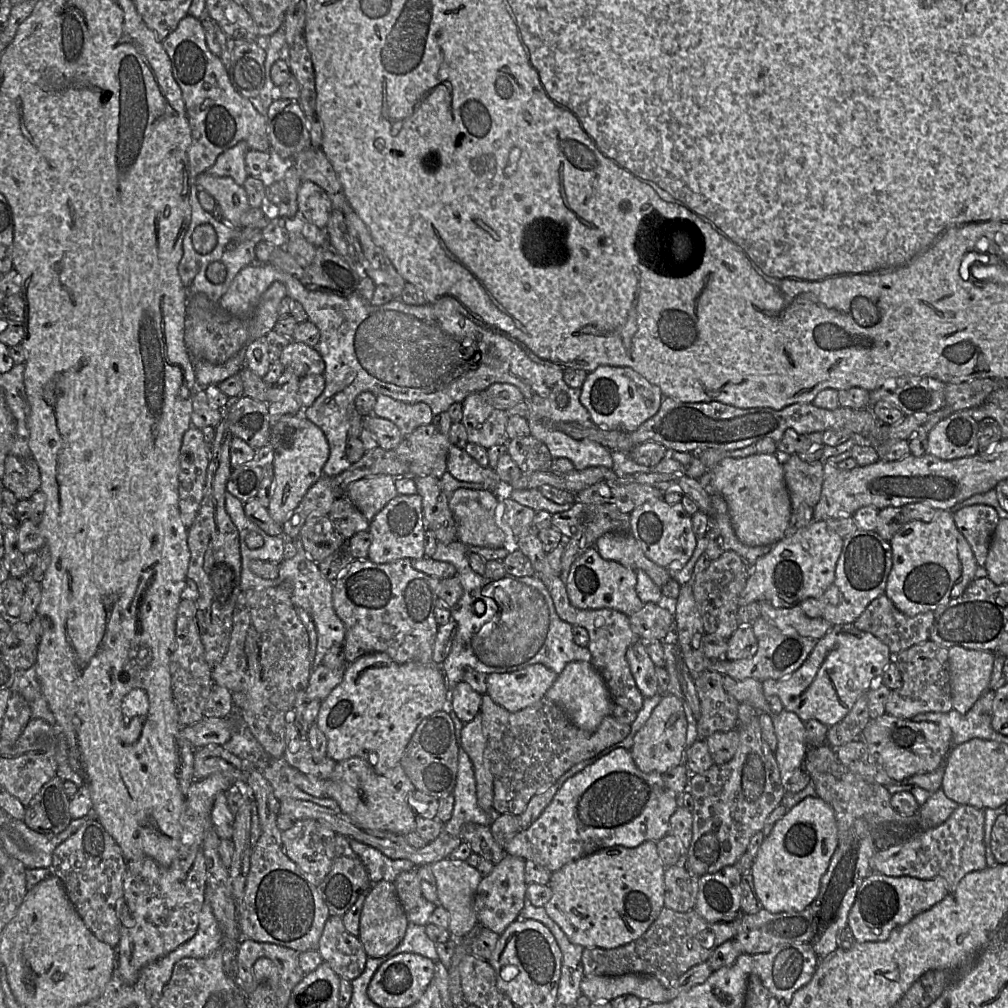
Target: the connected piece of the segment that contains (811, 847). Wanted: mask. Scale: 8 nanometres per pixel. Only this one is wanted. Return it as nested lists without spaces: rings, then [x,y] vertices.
[[[818,796],[806,797],[788,810],[764,838],[750,871],[762,908],[780,913],[810,907],[819,893],[821,878],[838,843],[834,810]]]

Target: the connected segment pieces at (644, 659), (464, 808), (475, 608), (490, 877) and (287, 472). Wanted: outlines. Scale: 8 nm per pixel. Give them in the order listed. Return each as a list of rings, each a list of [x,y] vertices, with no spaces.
[[[646,642],[632,644],[626,653],[626,659],[636,685],[644,698],[659,693],[659,683],[655,672],[655,664],[651,660],[645,646]]]
[[[455,711],[450,716],[455,724],[455,735],[458,745],[458,774],[453,791],[454,809],[451,819],[443,825],[443,831],[450,835],[461,837],[461,829],[466,823],[477,823],[491,826],[491,813],[484,811],[477,801],[477,783],[473,763],[462,744],[462,730],[466,723],[455,717]]]
[[[459,540],[450,544],[437,541],[431,559],[451,563],[463,588],[463,595],[451,608],[451,619],[457,624],[456,636],[448,657],[441,665],[452,702],[453,691],[463,681],[466,667],[490,675],[543,664],[559,675],[570,662],[591,663],[589,649],[574,642],[573,626],[558,616],[550,592],[537,576],[507,574],[500,580],[481,576],[472,570],[467,546]]]
[[[506,855],[492,871],[483,877],[474,896],[474,909],[478,923],[497,934],[504,930],[517,918],[524,906],[527,884],[524,878],[525,860],[512,855]]]
[[[283,415],[270,429],[270,444],[273,449],[274,490],[268,507],[272,519],[283,525],[288,515],[299,505],[310,487],[323,475],[323,467],[329,458],[329,444],[324,432],[302,415]]]

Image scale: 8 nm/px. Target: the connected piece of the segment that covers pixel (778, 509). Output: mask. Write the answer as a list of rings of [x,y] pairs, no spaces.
[[[759,454],[744,458],[724,458],[699,480],[707,490],[723,497],[728,506],[733,530],[746,546],[774,545],[785,536],[792,505],[785,483],[783,456]]]

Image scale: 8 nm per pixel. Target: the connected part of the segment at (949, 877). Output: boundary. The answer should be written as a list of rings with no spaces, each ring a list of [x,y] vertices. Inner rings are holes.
[[[959,805],[942,824],[927,829],[918,836],[913,836],[905,842],[878,850],[870,860],[872,872],[888,876],[911,876],[922,880],[941,876],[946,881],[948,892],[953,890],[959,881],[968,873],[983,870],[987,867],[984,843],[984,809],[970,805]]]

